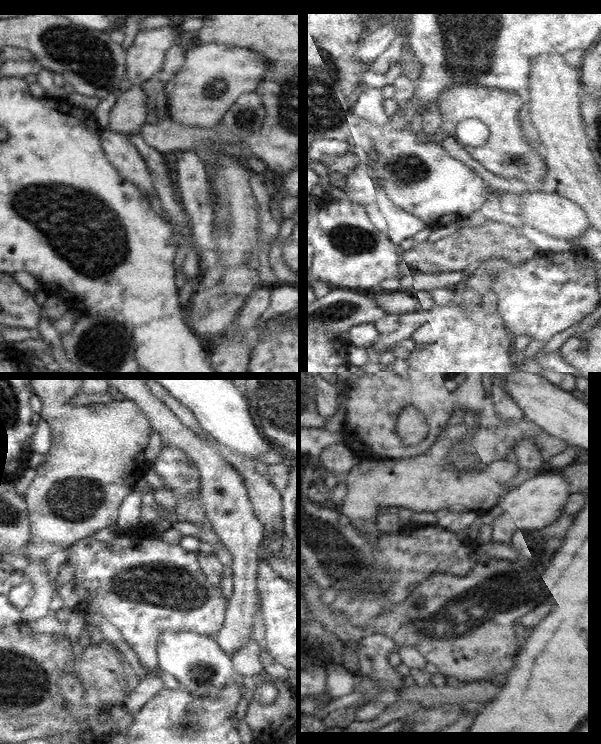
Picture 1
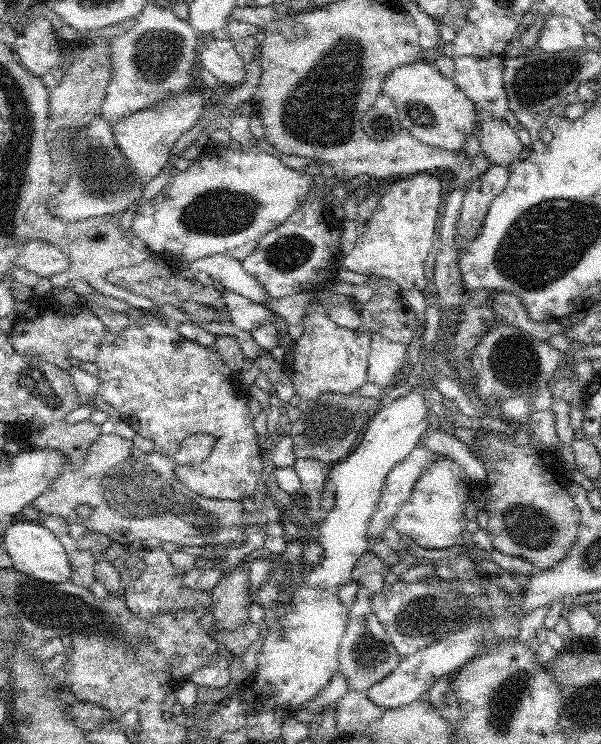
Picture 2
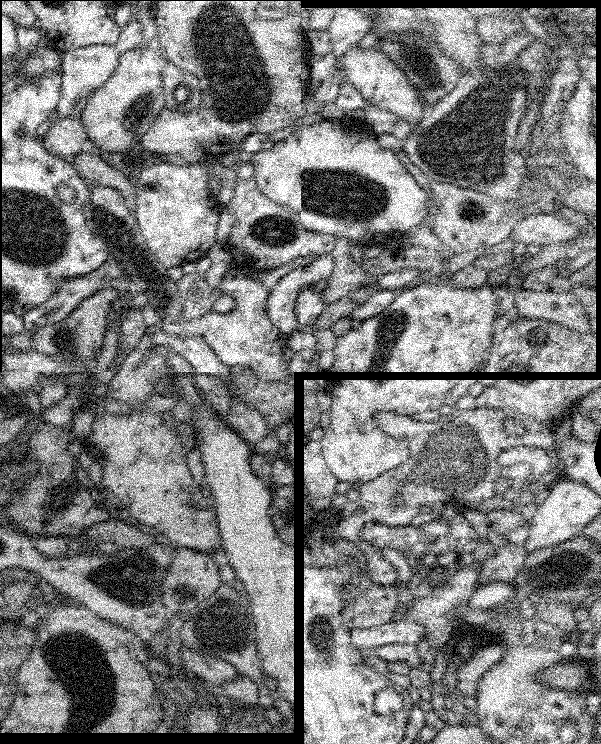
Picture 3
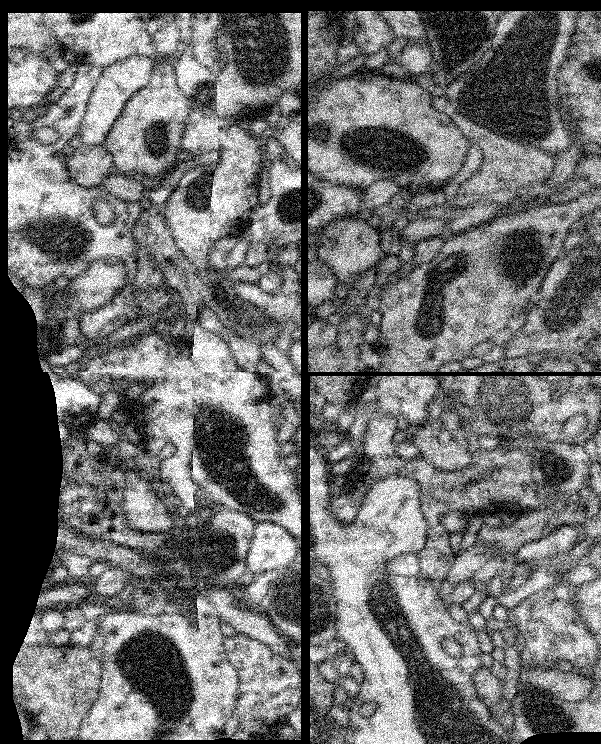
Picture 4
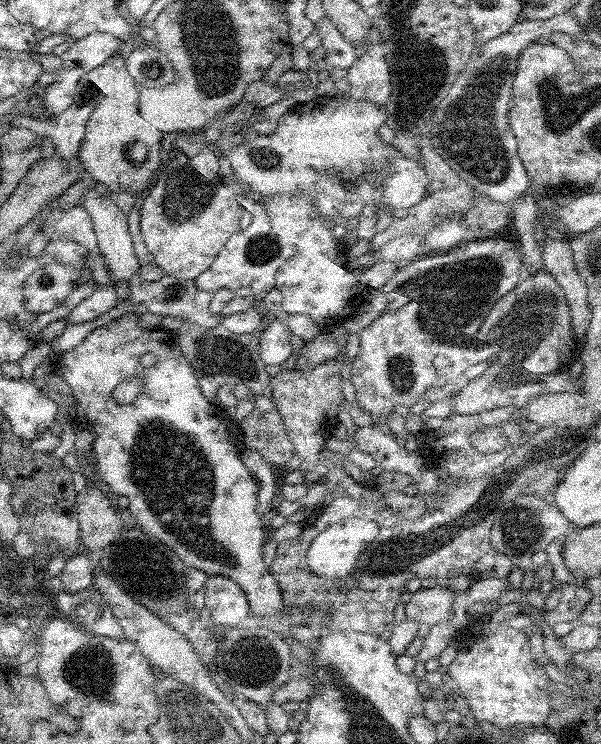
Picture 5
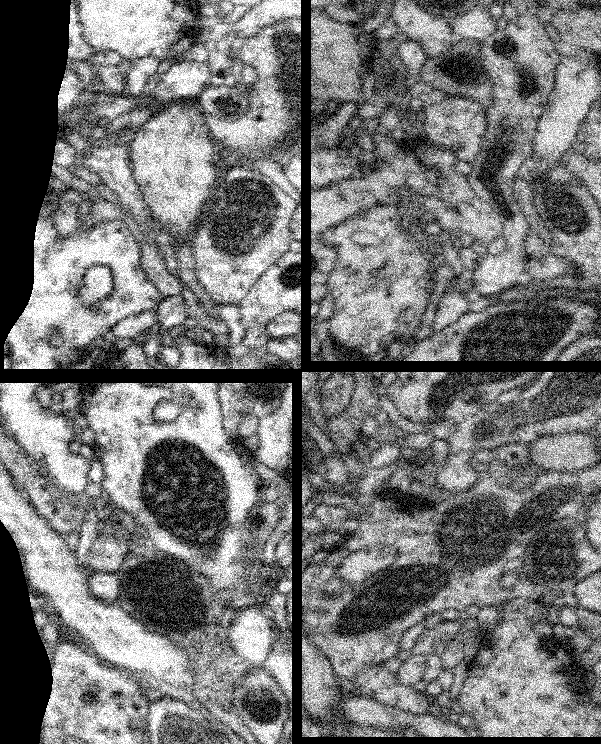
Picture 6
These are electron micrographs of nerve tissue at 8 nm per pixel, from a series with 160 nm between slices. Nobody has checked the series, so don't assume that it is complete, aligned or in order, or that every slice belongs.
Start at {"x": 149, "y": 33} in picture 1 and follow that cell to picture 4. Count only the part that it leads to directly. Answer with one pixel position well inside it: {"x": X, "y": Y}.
{"x": 117, "y": 83}

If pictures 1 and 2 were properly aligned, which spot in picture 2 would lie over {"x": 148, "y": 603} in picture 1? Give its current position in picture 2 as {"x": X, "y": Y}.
{"x": 459, "y": 629}

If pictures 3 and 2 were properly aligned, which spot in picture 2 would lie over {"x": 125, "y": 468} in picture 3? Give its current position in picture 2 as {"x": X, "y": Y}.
{"x": 453, "y": 495}

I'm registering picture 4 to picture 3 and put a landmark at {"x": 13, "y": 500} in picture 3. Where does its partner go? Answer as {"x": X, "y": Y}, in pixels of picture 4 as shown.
{"x": 80, "y": 511}

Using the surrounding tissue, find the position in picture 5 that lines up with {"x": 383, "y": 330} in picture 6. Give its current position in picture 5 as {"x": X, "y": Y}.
{"x": 336, "y": 311}

